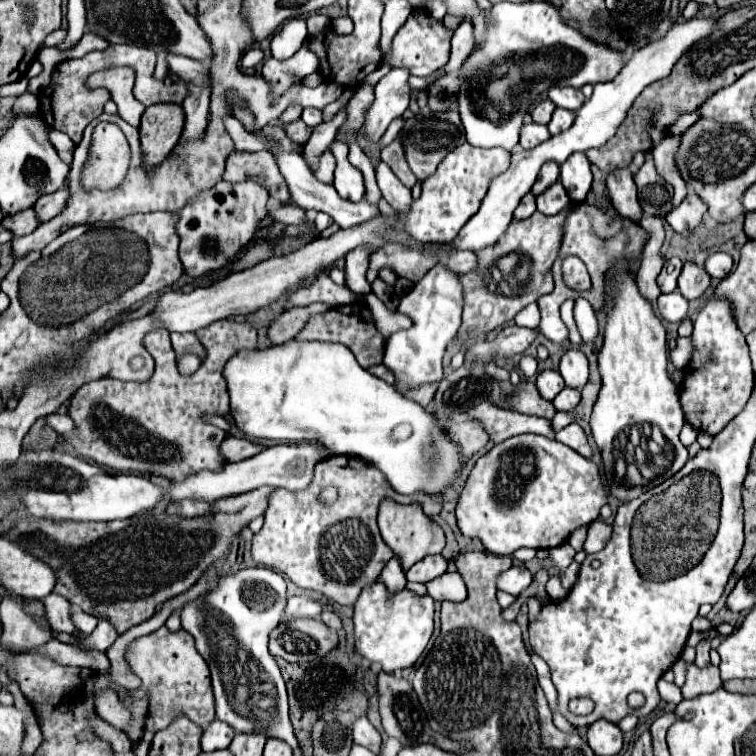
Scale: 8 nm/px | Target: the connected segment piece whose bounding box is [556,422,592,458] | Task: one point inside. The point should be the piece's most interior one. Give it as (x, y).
(573, 436)

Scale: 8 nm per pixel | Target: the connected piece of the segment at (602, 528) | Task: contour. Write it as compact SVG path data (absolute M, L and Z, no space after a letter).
M596 520L590 524L588 528L588 536L586 536L586 542L584 542L584 552L600 552L600 548L606 546L606 540L610 538L610 532L612 532L612 526L608 526L606 522L602 520Z

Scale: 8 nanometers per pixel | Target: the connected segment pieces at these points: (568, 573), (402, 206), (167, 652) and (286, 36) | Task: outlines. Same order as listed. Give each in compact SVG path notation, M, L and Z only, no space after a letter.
M572 562L564 572L562 572L562 576L560 576L560 582L562 582L562 586L566 588L566 590L570 590L572 586L574 586L574 580L578 578L578 570L580 570L580 564L576 564L576 562Z
M380 162L376 168L376 180L378 180L378 186L382 190L384 200L396 212L408 212L410 210L410 204L412 204L410 190L400 184L400 180L394 176L394 172L384 162Z
M162 626L156 632L134 640L126 652L126 658L136 676L140 676L142 680L142 686L138 690L130 690L134 704L128 708L132 714L128 738L132 742L138 742L144 736L144 730L156 732L166 728L180 714L190 718L198 726L206 726L216 718L208 664L198 654L194 638L186 630L168 632Z
M302 18L288 20L272 38L272 56L276 60L286 60L294 56L306 38L306 22Z

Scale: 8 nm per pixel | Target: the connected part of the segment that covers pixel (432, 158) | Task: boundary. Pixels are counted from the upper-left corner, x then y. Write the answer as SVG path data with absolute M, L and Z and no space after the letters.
M456 110L446 112L432 112L428 116L412 116L404 122L404 128L400 132L400 138L404 142L406 160L416 174L418 180L426 180L430 174L434 174L436 166L442 162L442 158L448 154L448 138L450 138L450 150L454 150L458 144L466 142L462 132L462 122Z

